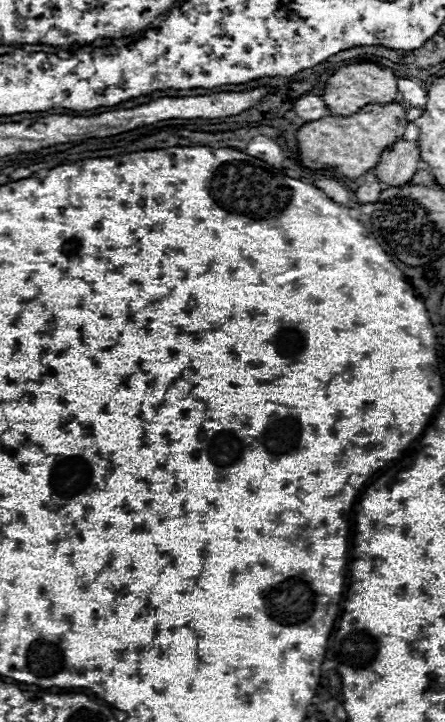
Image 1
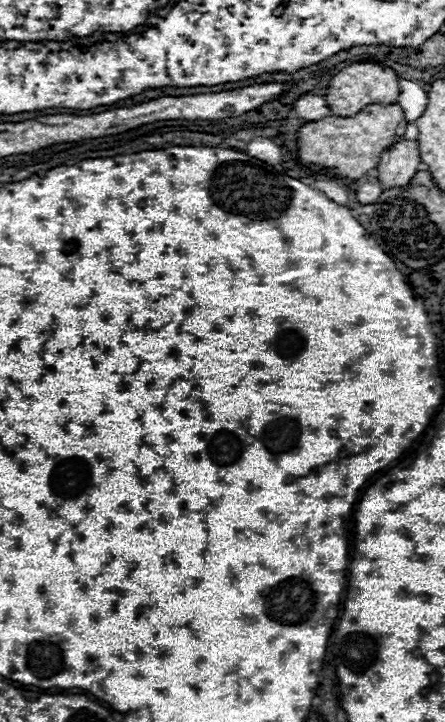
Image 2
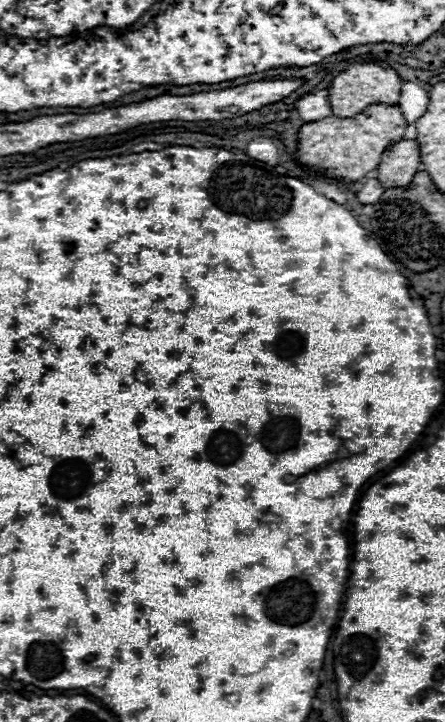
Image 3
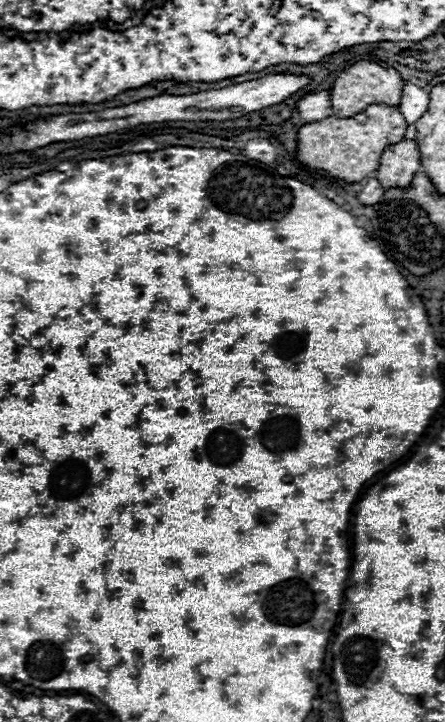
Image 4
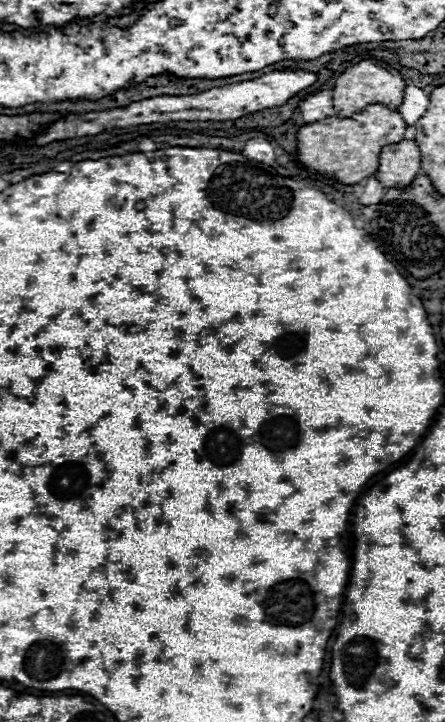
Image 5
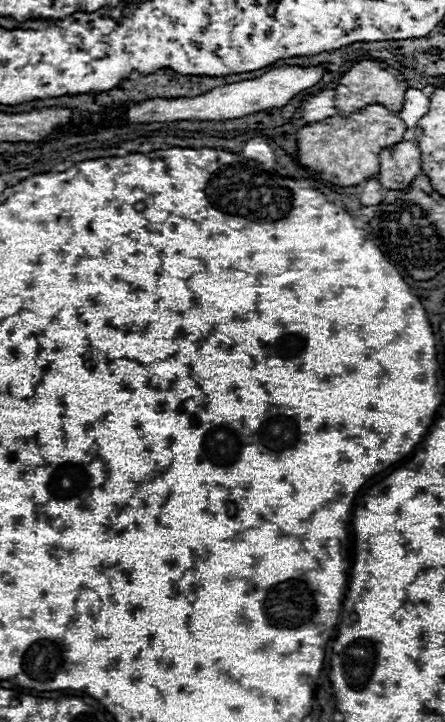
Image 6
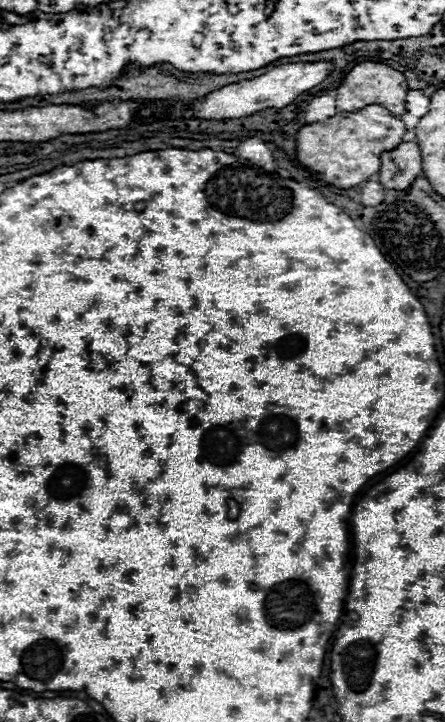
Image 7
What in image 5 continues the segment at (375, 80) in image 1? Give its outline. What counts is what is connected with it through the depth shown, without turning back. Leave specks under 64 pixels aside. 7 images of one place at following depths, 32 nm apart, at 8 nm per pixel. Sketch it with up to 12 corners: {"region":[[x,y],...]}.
{"region":[[362,60],[334,86],[336,116],[368,104],[398,110],[404,78]]}

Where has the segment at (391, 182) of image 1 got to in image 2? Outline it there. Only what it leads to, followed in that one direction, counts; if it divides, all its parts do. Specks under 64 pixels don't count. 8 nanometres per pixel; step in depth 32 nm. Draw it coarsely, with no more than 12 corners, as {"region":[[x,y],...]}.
{"region":[[416,140],[386,148],[376,166],[384,188],[406,186],[418,172]]}

